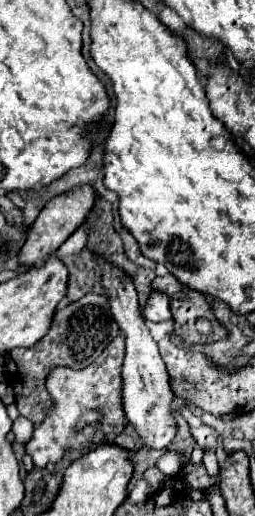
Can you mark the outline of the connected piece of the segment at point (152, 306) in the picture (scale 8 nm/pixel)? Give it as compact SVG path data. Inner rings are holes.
M150 291L150 297L144 305L144 317L148 321L166 321L166 319L170 319L168 297L160 291Z

